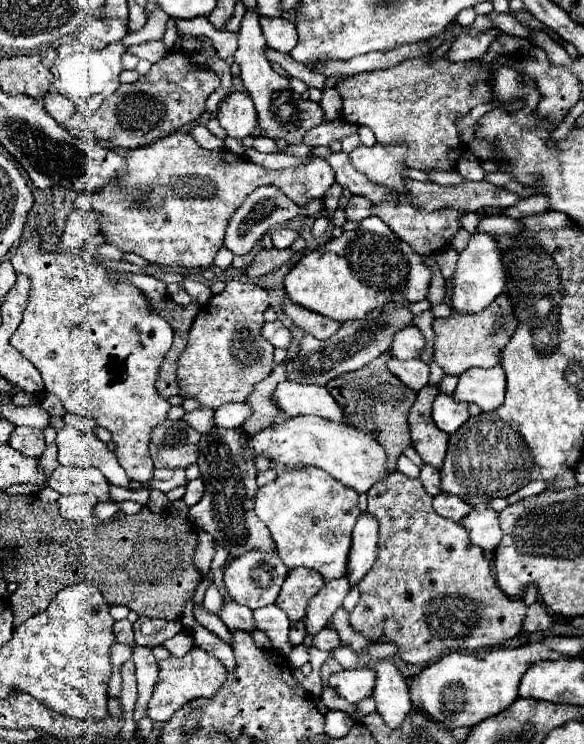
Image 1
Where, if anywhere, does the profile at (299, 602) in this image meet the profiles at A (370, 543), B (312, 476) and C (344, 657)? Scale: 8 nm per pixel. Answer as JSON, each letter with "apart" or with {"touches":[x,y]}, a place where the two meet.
{"A":"apart","B":{"touches":[311,568]},"C":"apart"}

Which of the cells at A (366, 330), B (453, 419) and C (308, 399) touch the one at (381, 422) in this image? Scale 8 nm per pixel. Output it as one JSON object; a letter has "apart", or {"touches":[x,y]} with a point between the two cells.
{"A":{"touches":[359,368]},"B":"apart","C":{"touches":[337,402]}}

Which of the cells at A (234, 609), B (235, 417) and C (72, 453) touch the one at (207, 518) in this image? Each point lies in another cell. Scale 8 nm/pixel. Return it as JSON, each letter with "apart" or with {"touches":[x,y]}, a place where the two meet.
{"A":"apart","B":{"touches":[227,428]},"C":"apart"}

